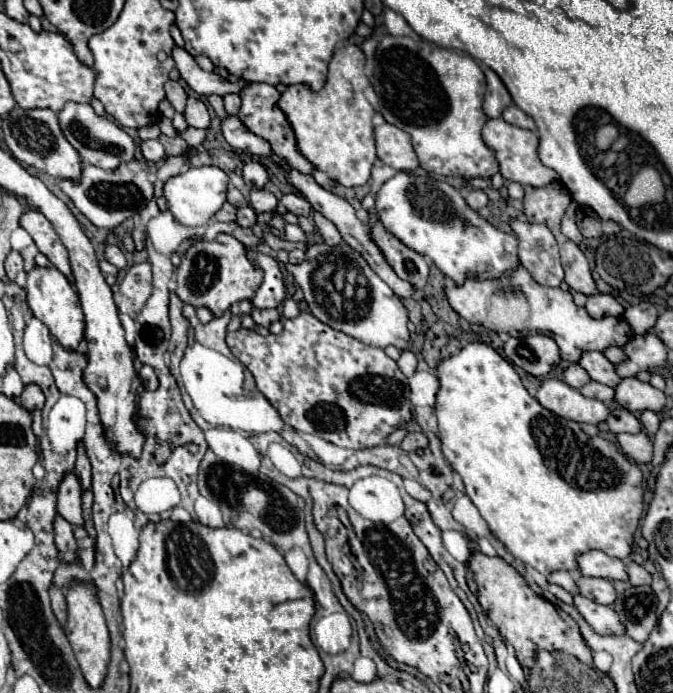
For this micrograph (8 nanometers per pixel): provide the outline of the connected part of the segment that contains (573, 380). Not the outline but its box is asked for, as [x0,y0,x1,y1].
[563,363,591,389]

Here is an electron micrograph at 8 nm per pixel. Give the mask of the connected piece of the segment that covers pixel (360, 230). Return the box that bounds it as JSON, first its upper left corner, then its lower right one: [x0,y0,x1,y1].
[285,167,413,299]

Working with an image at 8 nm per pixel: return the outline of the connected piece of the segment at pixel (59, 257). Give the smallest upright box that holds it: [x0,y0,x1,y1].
[21,209,71,279]

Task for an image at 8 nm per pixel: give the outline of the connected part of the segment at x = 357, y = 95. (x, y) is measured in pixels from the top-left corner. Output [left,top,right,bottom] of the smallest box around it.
[279,45,377,187]

